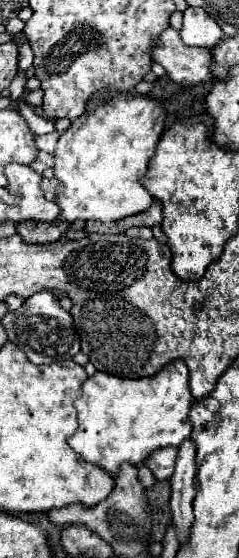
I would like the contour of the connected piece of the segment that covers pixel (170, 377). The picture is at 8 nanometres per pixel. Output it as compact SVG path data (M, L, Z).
M173 361L171 365L161 369L155 377L145 377L145 379L121 379L97 371L93 377L89 377L83 383L83 393L75 401L79 429L69 437L69 445L85 461L109 471L115 477L119 465L125 461L133 465L141 465L157 449L169 447L173 443L183 443L191 435L191 423L189 423L191 405L193 405L193 397L189 393L189 369L181 361Z

